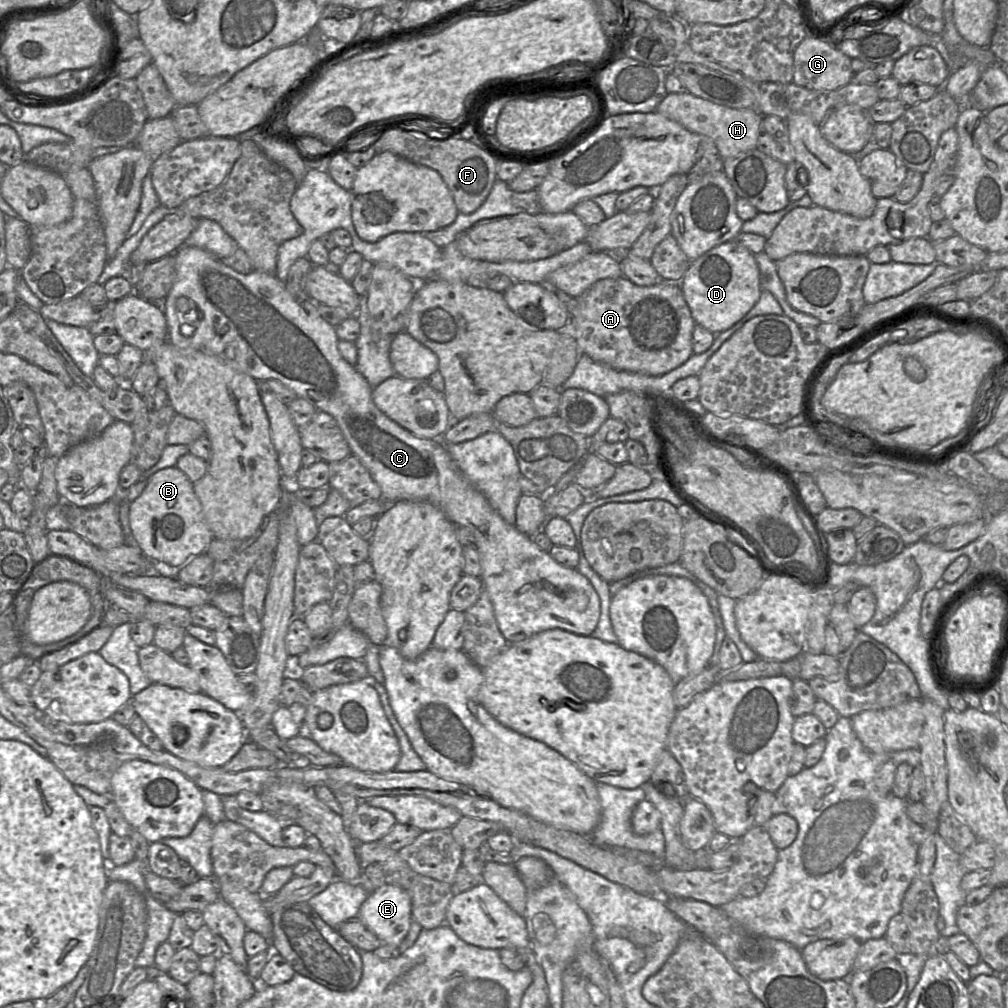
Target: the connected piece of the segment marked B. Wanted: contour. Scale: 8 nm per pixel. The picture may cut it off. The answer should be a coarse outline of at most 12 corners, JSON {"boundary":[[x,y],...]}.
{"boundary":[[176,466],[130,503],[146,557],[174,567],[214,539]]}

